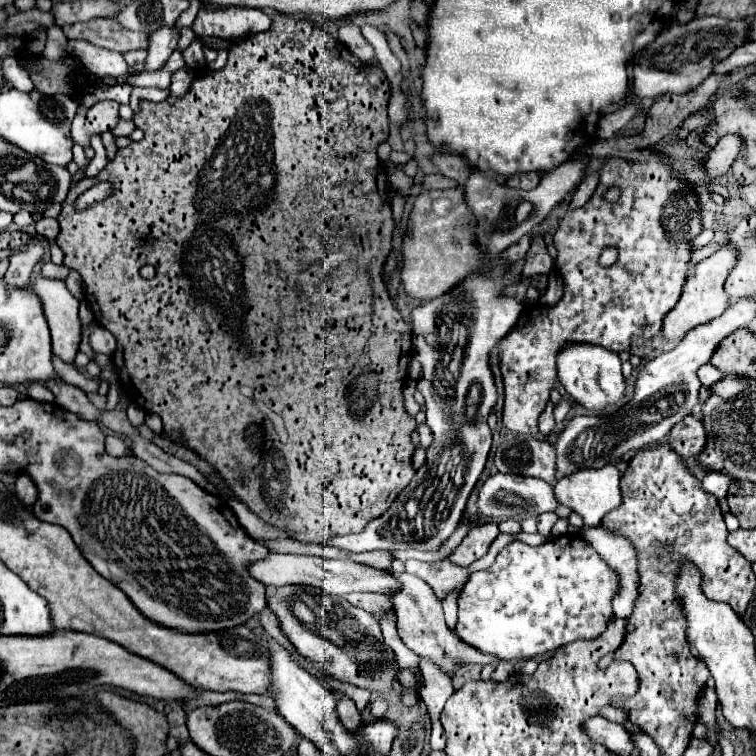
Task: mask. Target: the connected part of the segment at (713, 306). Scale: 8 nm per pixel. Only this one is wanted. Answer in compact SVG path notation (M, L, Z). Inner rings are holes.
M725 246L725 248L717 250L715 254L711 254L709 258L701 260L691 270L691 274L685 280L685 288L681 292L679 302L675 304L675 308L669 314L665 314L665 320L663 320L663 338L665 340L669 340L669 342L681 340L687 332L691 332L691 328L695 328L699 324L705 324L705 322L721 316L727 310L729 298L723 292L723 282L727 278L727 272L735 264L735 260L737 260L737 252L733 248Z

